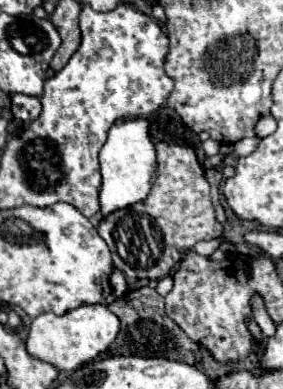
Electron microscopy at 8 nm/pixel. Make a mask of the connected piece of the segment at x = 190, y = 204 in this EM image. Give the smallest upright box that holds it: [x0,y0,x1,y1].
[98,144,222,280]

